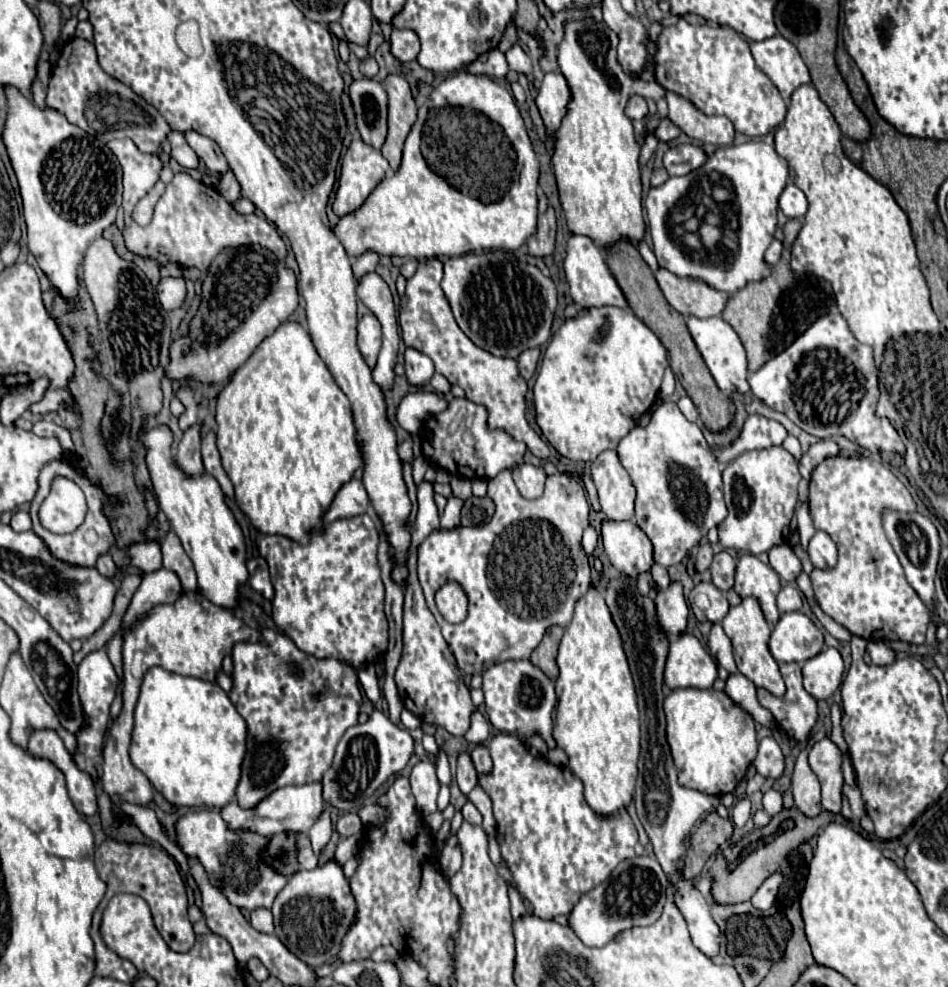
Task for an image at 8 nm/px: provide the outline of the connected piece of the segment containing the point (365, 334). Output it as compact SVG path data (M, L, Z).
M365 314L359 320L357 346L359 346L359 352L363 354L365 362L373 368L377 364L377 354L381 348L381 324L373 314Z

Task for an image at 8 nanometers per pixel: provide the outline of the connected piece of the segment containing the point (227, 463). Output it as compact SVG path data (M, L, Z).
M285 322L283 326L279 326L273 336L263 340L263 344L233 374L231 382L227 384L227 388L219 394L219 402L217 402L217 448L219 448L221 460L223 460L223 468L225 468L227 476L231 478L231 482L235 486L235 500L237 500L239 508L259 532L287 536L293 542L305 544L305 542L309 542L309 534L313 530L317 530L317 532L323 530L323 514L331 506L337 490L347 480L351 480L353 472L361 466L361 454L359 454L359 446L357 446L357 438L355 438L355 424L353 424L353 416L351 416L351 404L349 404L347 396L343 394L343 390L335 384L329 368L325 366L325 362L317 354L315 346L311 342L311 336L307 334L307 330L301 324Z

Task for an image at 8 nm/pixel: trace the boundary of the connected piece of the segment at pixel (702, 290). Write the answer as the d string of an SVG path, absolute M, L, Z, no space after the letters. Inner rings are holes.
M659 268L655 272L655 278L659 282L659 288L663 290L667 302L681 312L685 318L689 314L695 314L699 318L719 316L725 308L725 302L729 298L729 292L719 292L707 286L701 280L695 278L681 278L673 272Z

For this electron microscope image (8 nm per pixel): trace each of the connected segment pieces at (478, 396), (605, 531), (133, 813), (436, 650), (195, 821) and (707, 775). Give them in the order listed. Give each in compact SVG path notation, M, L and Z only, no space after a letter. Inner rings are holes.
M427 258L421 262L413 278L407 280L407 288L399 304L399 326L405 346L427 354L435 362L435 372L443 374L451 384L461 386L469 400L487 406L489 428L503 428L509 434L525 440L529 450L539 460L549 458L547 442L541 440L525 420L527 382L519 374L517 360L497 358L487 350L475 346L461 332L451 314L447 296L441 290L441 278L443 278L443 264L437 258Z
M603 520L601 538L605 554L619 572L637 578L651 568L653 546L633 520Z
M121 802L119 804L121 806L121 810L137 824L137 828L147 836L147 838L151 838L151 840L155 840L155 842L159 842L169 854L171 854L171 858L179 864L179 870L183 872L183 876L187 878L187 884L193 888L193 892L195 892L195 906L197 908L201 908L201 892L199 892L199 886L195 884L195 880L193 880L193 876L189 874L189 864L185 862L185 856L181 854L181 850L179 848L175 848L163 834L161 834L161 828L159 828L159 820L157 820L157 816L155 816L155 812L153 812L153 808L143 808L143 806L135 806L135 804L127 804L127 802Z
M423 480L417 488L417 500L419 500L419 512L417 520L413 524L413 542L409 550L409 580L405 588L405 606L403 606L403 656L395 670L395 684L399 690L399 698L403 700L405 708L411 710L417 718L421 718L427 724L435 724L445 728L447 732L455 736L463 736L469 728L471 712L475 710L469 690L461 678L461 670L455 662L455 656L451 654L447 642L441 636L441 630L429 612L425 604L425 596L421 592L419 580L417 580L417 546L433 532L439 530L439 514L437 506L433 502L433 482Z
M219 810L187 812L175 822L175 836L183 854L187 858L197 858L203 864L211 884L221 888L225 898L241 910L251 912L255 908L271 908L275 896L287 884L285 876L279 876L273 868L267 868L267 864L259 864L259 846L267 846L265 840L269 838L255 832L231 832Z
M681 688L673 690L663 704L667 716L667 742L679 768L679 784L709 796L733 792L757 756L755 722L723 690Z

